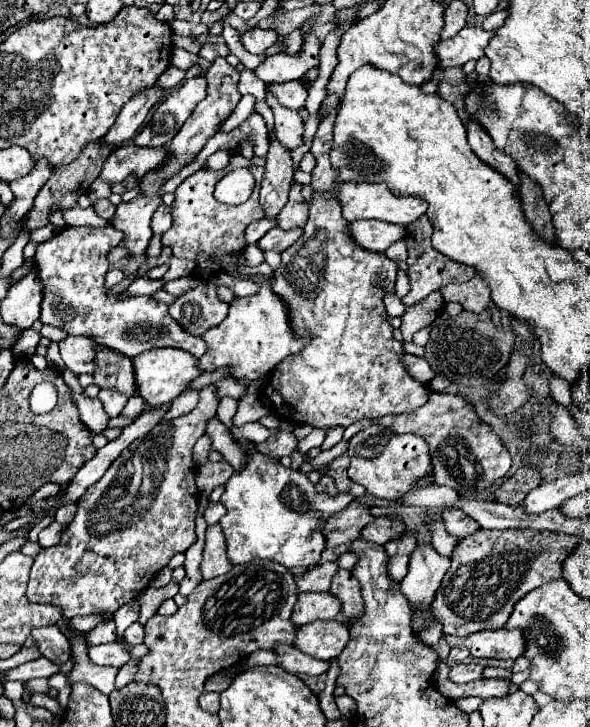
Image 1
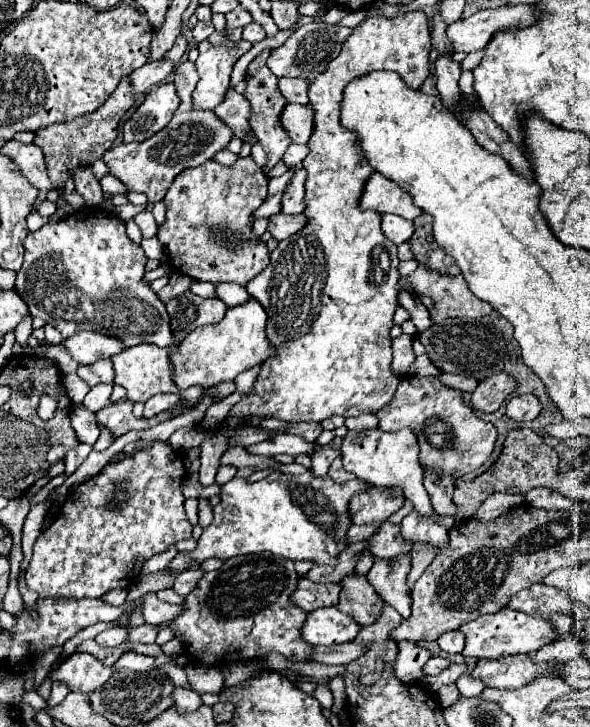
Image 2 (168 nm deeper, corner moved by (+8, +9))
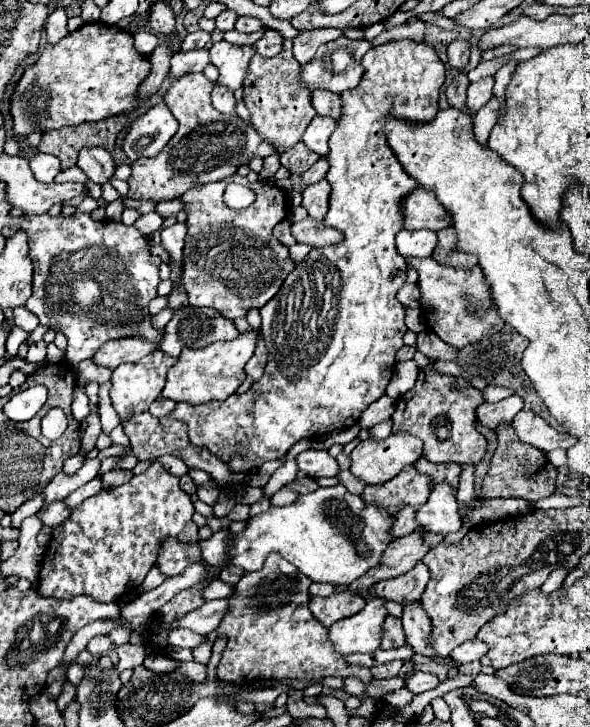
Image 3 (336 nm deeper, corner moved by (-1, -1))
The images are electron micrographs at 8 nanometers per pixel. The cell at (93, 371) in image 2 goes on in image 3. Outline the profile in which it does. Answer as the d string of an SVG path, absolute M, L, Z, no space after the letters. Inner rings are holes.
M89 358L89 360L83 360L77 366L77 378L79 378L79 382L91 382L91 380L95 380L95 382L103 384L103 382L111 380L111 370L109 368L103 368L103 366L97 366Z

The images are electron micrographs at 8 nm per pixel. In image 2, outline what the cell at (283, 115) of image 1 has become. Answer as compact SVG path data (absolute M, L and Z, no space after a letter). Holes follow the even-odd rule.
M300 104L284 106L280 114L282 128L288 132L294 144L306 144L312 134L312 110Z

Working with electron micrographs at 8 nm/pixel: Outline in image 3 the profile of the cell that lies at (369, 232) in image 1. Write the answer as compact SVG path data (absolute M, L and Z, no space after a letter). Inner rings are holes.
M401 230L397 234L397 250L403 258L427 258L437 246L437 232L433 230Z

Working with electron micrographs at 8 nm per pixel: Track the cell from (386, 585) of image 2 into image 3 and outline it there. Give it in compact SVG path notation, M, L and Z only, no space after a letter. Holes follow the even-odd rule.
M407 604L405 612L403 612L403 628L405 628L405 636L409 646L413 648L415 654L423 654L433 658L437 664L447 664L447 666L459 666L451 656L443 658L437 652L433 652L433 646L429 644L429 634L431 634L431 620L427 616L427 612L423 610L423 606L419 604Z

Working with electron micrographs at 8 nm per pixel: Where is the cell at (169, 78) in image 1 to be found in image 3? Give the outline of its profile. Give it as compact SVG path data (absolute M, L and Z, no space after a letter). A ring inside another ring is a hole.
M203 30L191 32L191 34L187 34L187 38L185 38L185 42L183 42L183 50L193 50L193 48L205 48L209 40L211 40L211 32L203 32Z

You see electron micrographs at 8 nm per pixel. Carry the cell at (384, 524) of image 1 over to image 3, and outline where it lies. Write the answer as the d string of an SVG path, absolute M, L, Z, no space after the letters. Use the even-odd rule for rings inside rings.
M417 564L411 572L405 572L397 578L383 580L375 584L375 594L383 600L397 602L401 606L405 604L415 604L421 602L421 594L429 582L429 570L425 564Z

